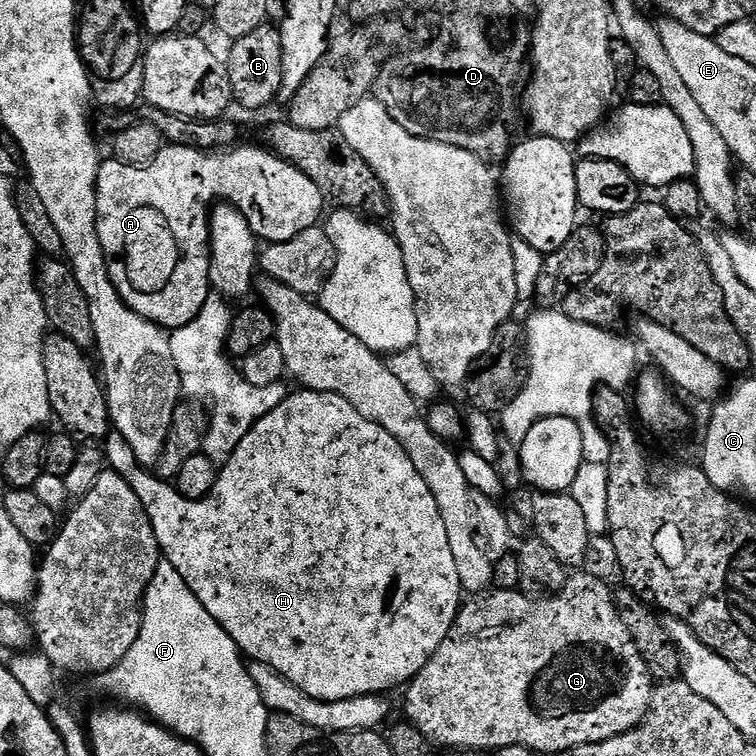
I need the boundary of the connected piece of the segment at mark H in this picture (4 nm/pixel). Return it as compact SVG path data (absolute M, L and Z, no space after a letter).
M298 391L300 392L286 397L277 408L276 405L269 407L266 418L262 418L262 422L258 422L254 426L254 430L250 430L250 434L246 434L246 438L242 438L242 443L238 446L238 450L234 450L230 462L226 462L219 469L212 493L201 500L187 500L176 489L175 483L162 480L151 471L141 468L138 458L134 458L133 448L126 443L105 443L103 445L104 458L111 471L117 472L119 476L126 478L126 482L130 482L130 490L134 490L134 494L138 494L142 506L146 506L146 514L150 514L150 522L154 526L154 538L158 538L158 546L163 559L168 560L170 566L174 566L174 570L178 570L178 574L182 574L182 578L186 578L186 586L190 586L190 590L194 590L198 602L202 602L202 606L206 606L206 610L210 610L210 618L218 621L222 630L226 630L226 634L230 634L230 638L234 638L241 653L249 661L265 663L270 670L276 671L286 682L293 683L298 690L305 691L312 699L332 701L354 699L366 695L379 697L381 694L388 694L391 688L396 688L399 684L404 686L412 681L419 672L424 670L426 662L430 662L430 658L436 653L438 646L442 646L444 639L452 633L452 626L455 624L456 616L462 607L462 599L460 600L462 589L458 578L458 565L454 563L454 554L450 551L450 538L446 538L446 525L442 523L442 514L438 514L438 502L434 502L434 494L430 494L430 486L426 486L426 482L422 482L422 474L418 474L418 470L414 470L414 462L410 462L410 454L406 454L406 450L402 450L398 438L394 438L394 434L386 434L386 430L382 430L382 426L378 422L364 418L346 398L340 397L337 393Z

